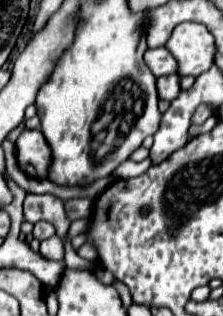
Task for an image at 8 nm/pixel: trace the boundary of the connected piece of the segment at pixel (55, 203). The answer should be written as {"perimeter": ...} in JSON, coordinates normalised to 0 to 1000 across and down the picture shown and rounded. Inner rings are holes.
{"perimeter":[[[130,611],[112,623],[112,642],[103,642],[103,668],[112,668],[112,693],[139,699],[139,706],[166,706],[166,699],[229,699],[256,712],[256,737],[274,750],[291,750],[309,725],[309,699],[291,687],[291,668],[283,668],[283,636],[247,617],[157,617],[157,611]]]}

